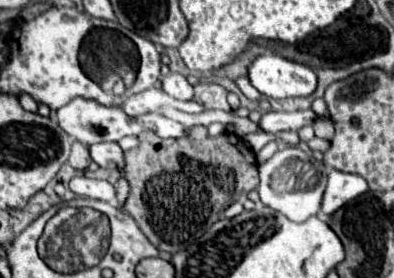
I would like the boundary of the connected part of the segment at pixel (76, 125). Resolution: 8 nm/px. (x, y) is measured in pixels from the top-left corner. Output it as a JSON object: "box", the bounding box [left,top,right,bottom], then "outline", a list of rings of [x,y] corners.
{"box":[58,98,186,144],"outline":[[[74,98],[70,104],[62,106],[58,110],[58,124],[60,128],[74,136],[78,142],[82,144],[94,144],[94,142],[118,142],[120,138],[124,136],[136,136],[144,130],[154,130],[160,138],[180,138],[186,128],[174,120],[168,120],[166,116],[162,114],[144,114],[144,116],[138,116],[138,118],[132,118],[128,116],[120,106],[102,106],[94,100],[84,100],[84,98]]]}

